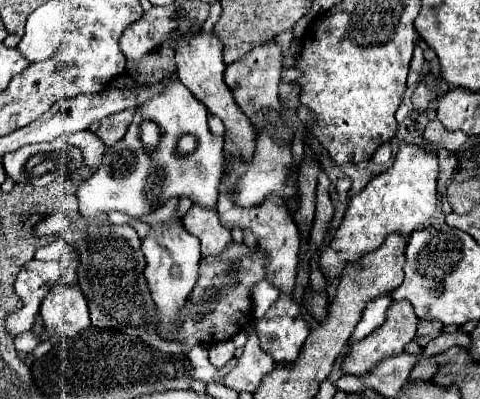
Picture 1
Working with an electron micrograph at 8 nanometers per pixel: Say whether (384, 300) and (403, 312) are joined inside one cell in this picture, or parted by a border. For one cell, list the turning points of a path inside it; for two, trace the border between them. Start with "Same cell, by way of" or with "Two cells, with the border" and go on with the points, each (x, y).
Two cells, with the border (348, 346), (367, 338), (369, 333), (375, 332), (375, 329), (378, 329), (385, 322), (387, 309), (391, 306), (392, 301)

